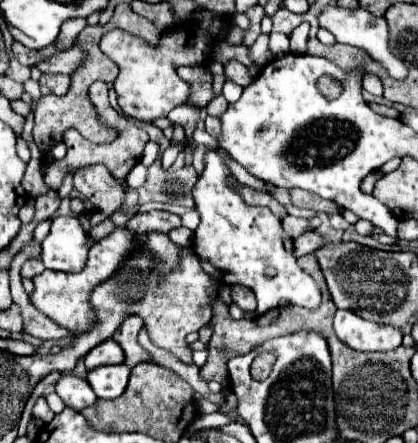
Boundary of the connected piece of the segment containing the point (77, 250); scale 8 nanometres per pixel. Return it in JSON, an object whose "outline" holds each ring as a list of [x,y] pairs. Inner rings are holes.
{"outline":[[[76,217],[52,219],[50,235],[42,241],[42,261],[46,269],[78,273],[86,265],[88,237]]]}

